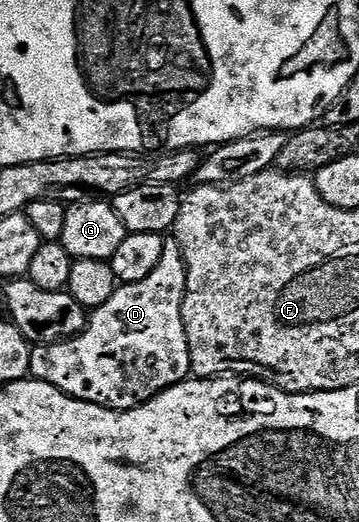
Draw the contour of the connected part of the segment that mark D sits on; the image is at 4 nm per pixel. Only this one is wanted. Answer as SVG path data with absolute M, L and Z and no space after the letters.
M165 238L163 256L147 280L118 285L116 292L98 310L88 315L85 330L66 342L33 346L29 352L29 374L75 400L99 404L108 410L133 410L159 392L190 377L189 345L181 309L187 288L187 268L176 238Z

